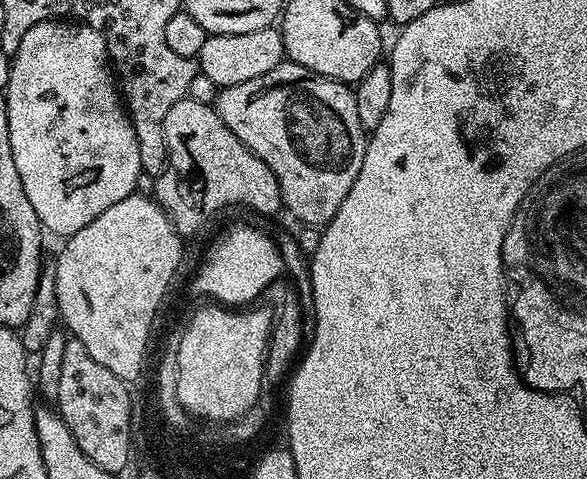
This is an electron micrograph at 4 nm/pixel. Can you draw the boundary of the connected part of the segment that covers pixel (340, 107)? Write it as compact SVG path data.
M321 75L296 79L293 83L280 83L260 91L257 81L242 81L217 90L214 106L222 121L259 157L274 173L280 186L280 202L283 210L289 211L301 224L323 228L338 213L350 185L362 169L369 136L362 121L358 121L358 105L355 90L349 84L339 83Z

